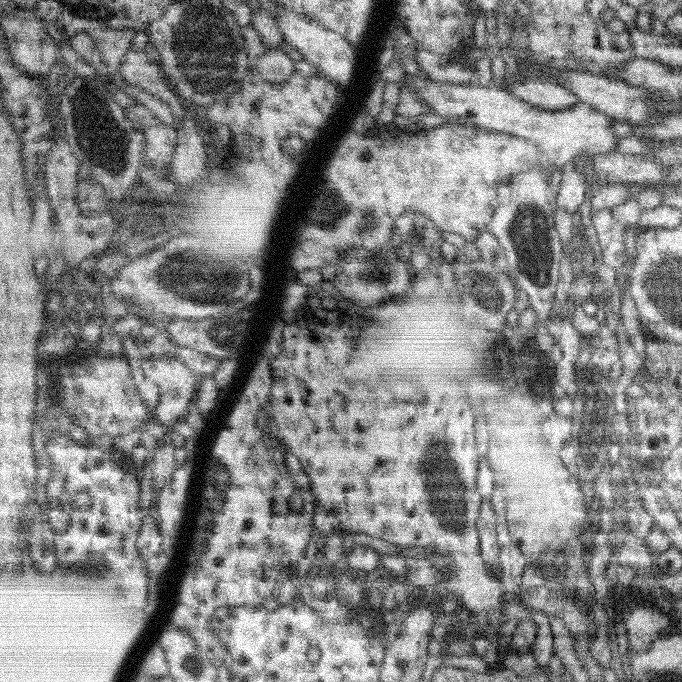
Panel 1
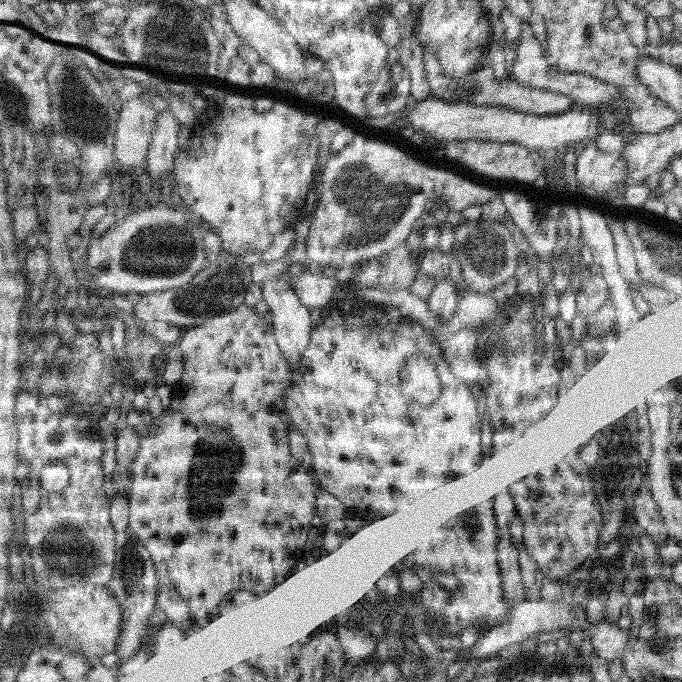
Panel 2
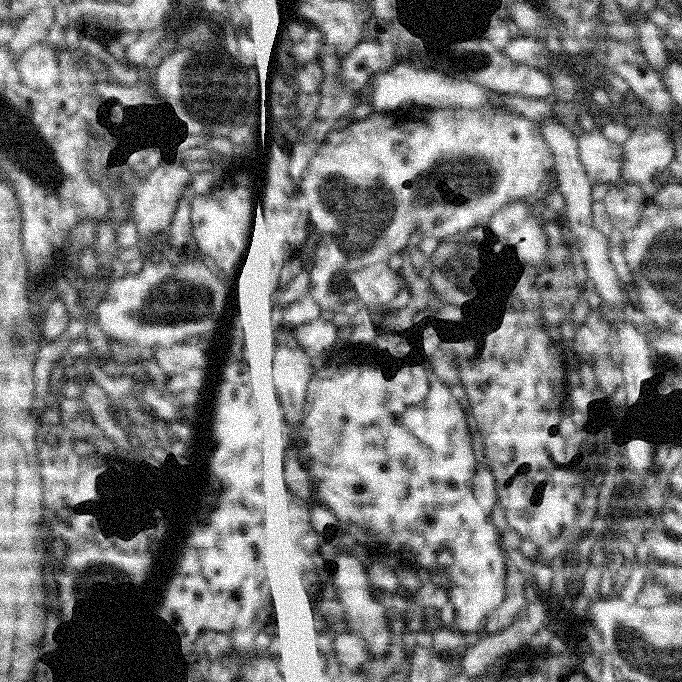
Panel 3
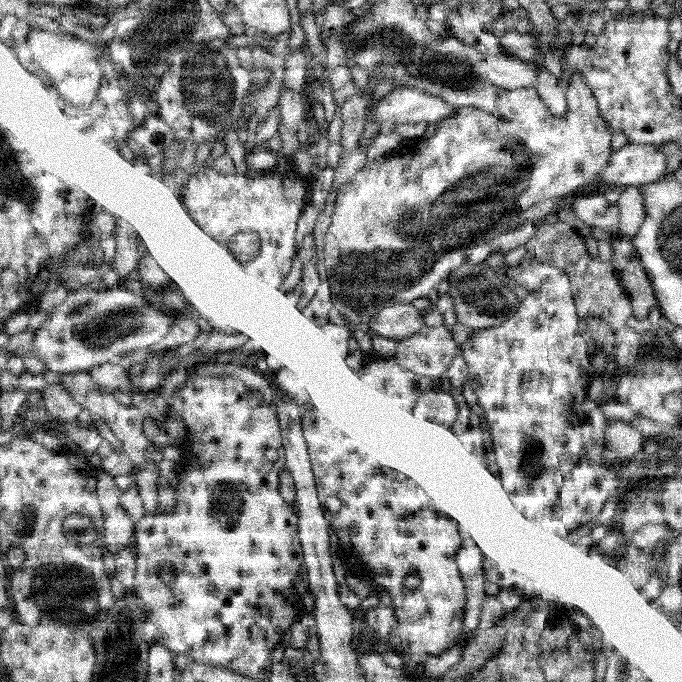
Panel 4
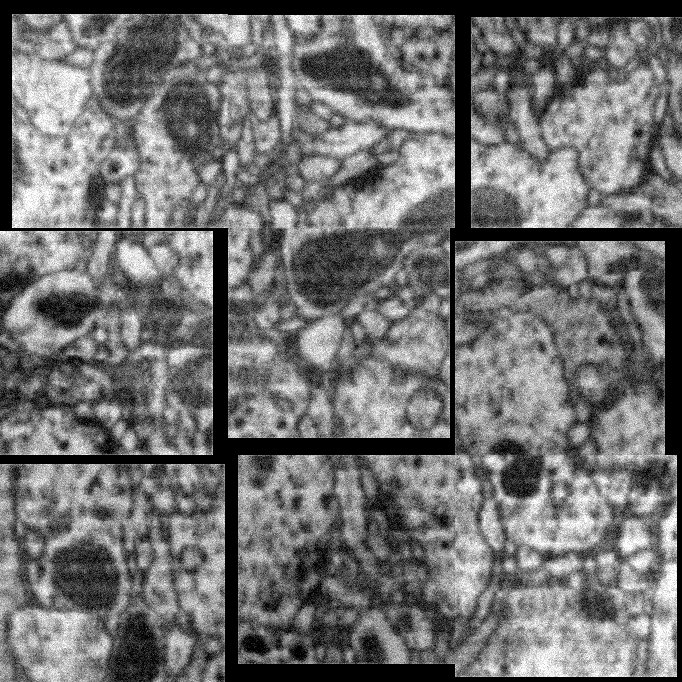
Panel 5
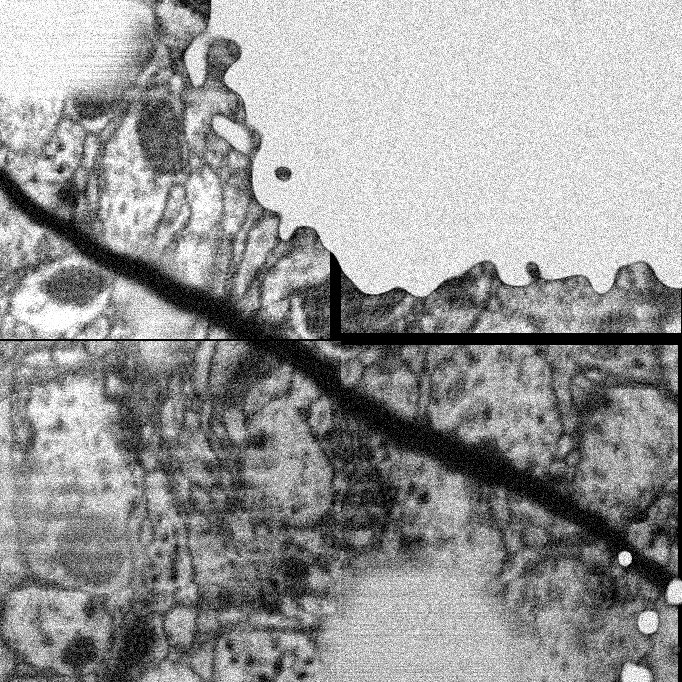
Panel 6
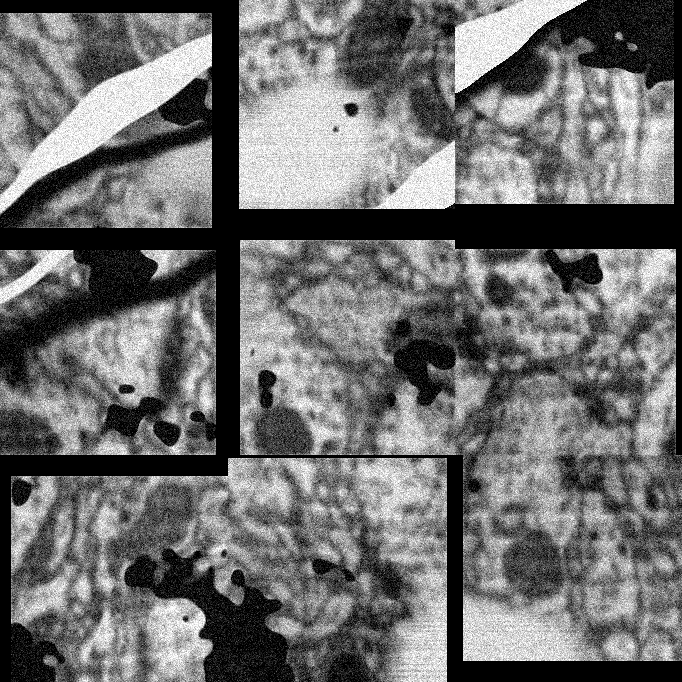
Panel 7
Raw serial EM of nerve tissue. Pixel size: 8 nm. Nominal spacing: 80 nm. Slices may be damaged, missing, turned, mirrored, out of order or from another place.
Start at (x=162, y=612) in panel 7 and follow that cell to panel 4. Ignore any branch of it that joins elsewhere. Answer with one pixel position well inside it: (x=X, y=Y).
(x=428, y=353)

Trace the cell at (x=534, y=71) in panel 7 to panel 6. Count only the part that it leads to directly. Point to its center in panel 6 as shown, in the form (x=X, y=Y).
(x=61, y=298)

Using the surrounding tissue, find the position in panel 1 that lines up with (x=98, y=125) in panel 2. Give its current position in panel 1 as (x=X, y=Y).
(x=120, y=160)

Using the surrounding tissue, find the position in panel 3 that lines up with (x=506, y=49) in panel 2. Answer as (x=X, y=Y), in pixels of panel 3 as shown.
(x=509, y=24)

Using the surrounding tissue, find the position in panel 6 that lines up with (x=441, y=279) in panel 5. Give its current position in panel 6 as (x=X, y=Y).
(x=466, y=298)

